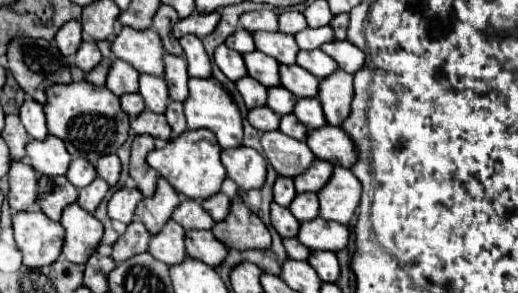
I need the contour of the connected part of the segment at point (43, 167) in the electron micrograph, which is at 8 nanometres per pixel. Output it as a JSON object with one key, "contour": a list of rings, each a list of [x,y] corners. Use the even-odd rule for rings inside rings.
{"contour":[[[47,135],[43,141],[29,139],[25,151],[31,167],[41,175],[65,175],[69,169],[71,155],[55,135]]]}

